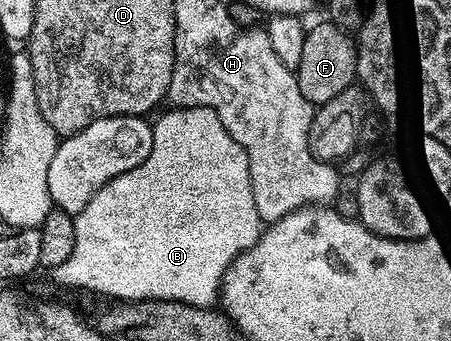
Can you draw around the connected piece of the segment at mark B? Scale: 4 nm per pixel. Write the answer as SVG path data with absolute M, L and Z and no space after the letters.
M171 107L157 121L153 121L152 150L148 158L140 166L112 178L114 183L114 212L110 212L110 268L86 268L86 290L103 292L106 298L120 300L175 300L184 302L188 306L211 307L219 299L222 291L222 280L231 262L241 252L246 252L258 241L260 235L260 221L256 214L256 202L252 198L252 182L248 170L248 154L244 154L242 147L224 130L224 126L211 108L175 108Z

